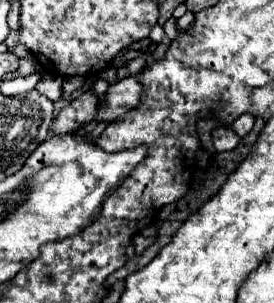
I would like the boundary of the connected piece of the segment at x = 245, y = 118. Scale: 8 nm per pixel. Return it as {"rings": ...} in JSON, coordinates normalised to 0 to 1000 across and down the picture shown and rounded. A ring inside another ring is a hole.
{"rings":[[[880,376],[880,383],[850,403],[843,422],[850,422],[880,455],[887,455],[887,449],[923,422],[923,409],[931,409],[931,389],[923,389],[916,376]]]}

